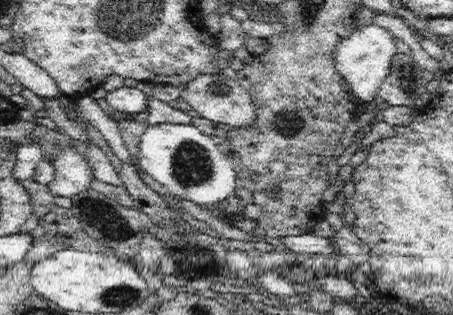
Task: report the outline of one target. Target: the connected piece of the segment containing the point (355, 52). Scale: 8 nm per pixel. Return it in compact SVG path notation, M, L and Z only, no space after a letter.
M374 23L359 26L349 38L343 38L335 50L335 66L339 69L347 84L351 85L352 93L357 96L361 104L371 102L378 96L378 90L383 80L391 72L391 62L397 54L394 35L389 29Z

